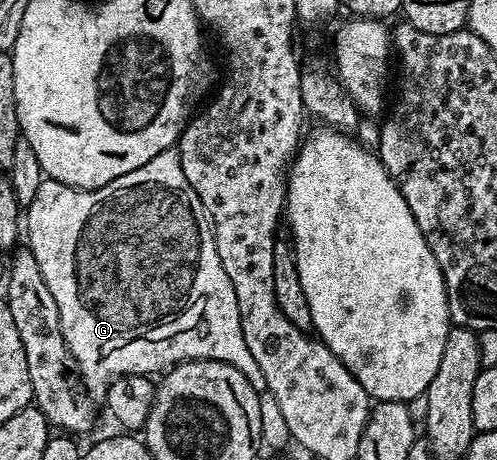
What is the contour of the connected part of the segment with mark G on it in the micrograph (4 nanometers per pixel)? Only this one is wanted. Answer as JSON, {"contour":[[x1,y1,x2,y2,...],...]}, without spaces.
{"contour":[[178,149,157,152,149,164,141,164,141,168,133,168,133,172,125,172,96,190,78,190,45,180,37,188,33,204,25,207,25,242,37,256,41,276,57,300,65,344,92,398,106,399,107,387,122,374,155,376,179,362,196,360,227,362,251,386,265,387,265,376,261,376,241,332,237,292,221,268,205,208,181,172]]}

